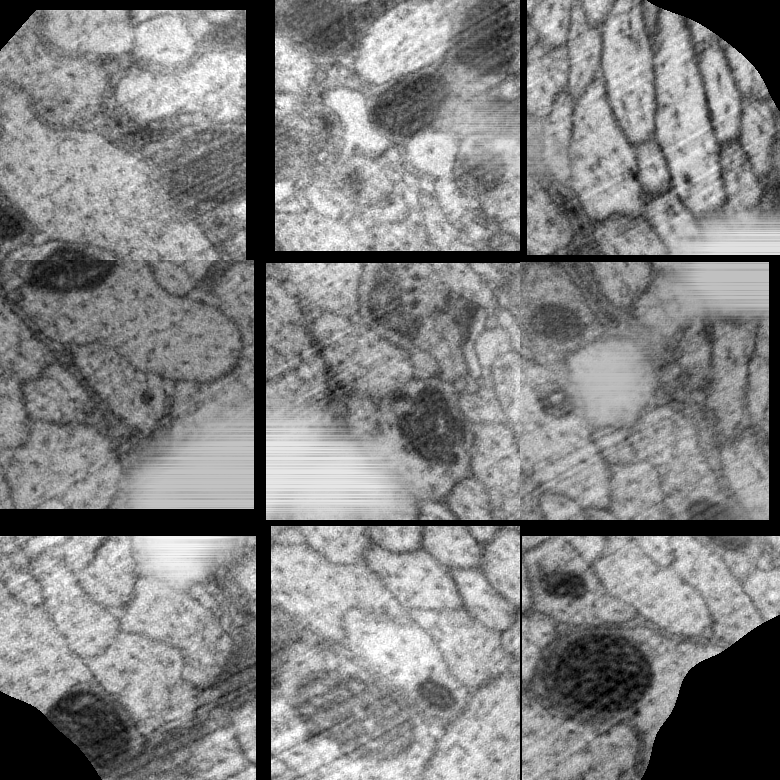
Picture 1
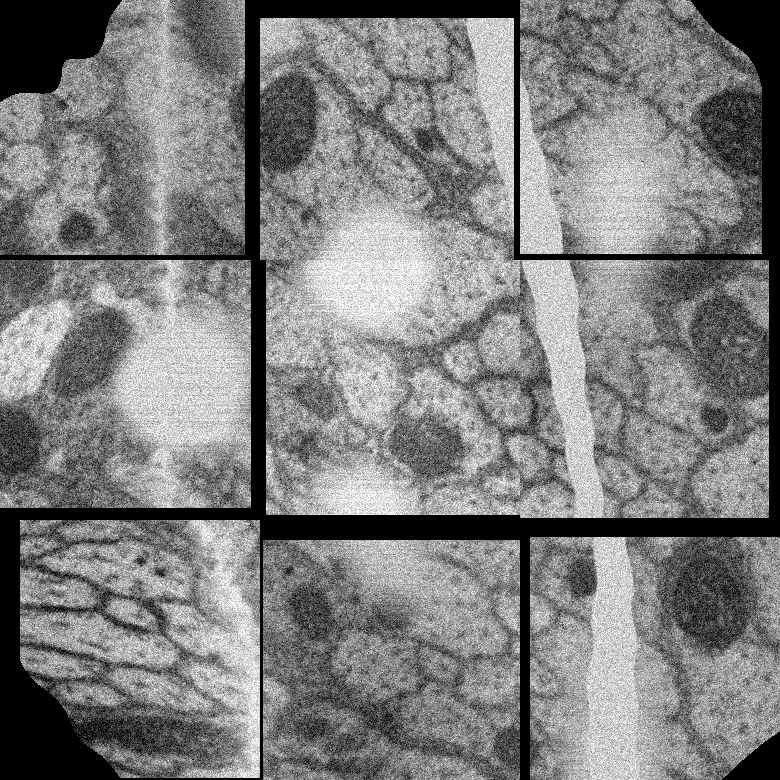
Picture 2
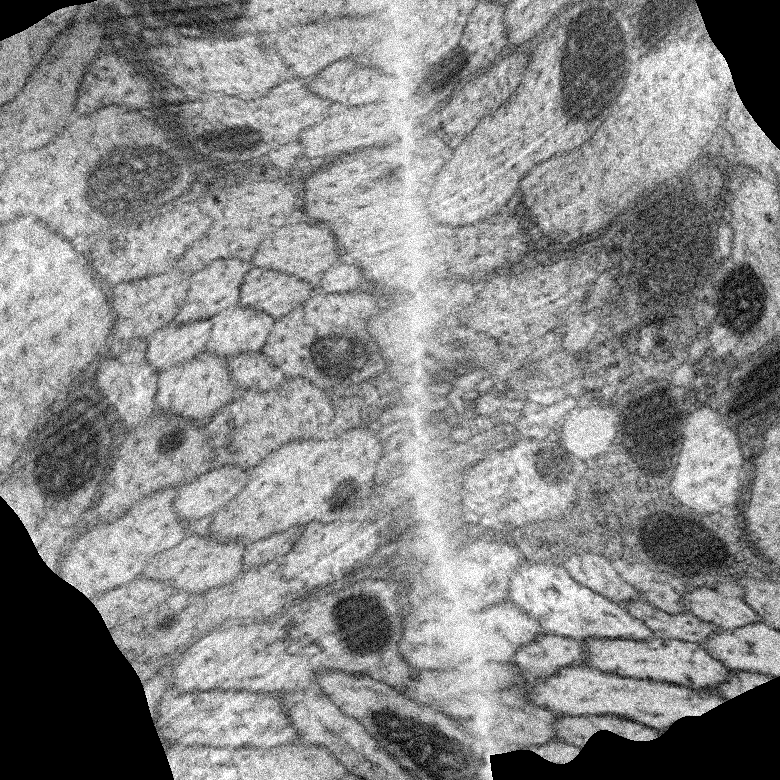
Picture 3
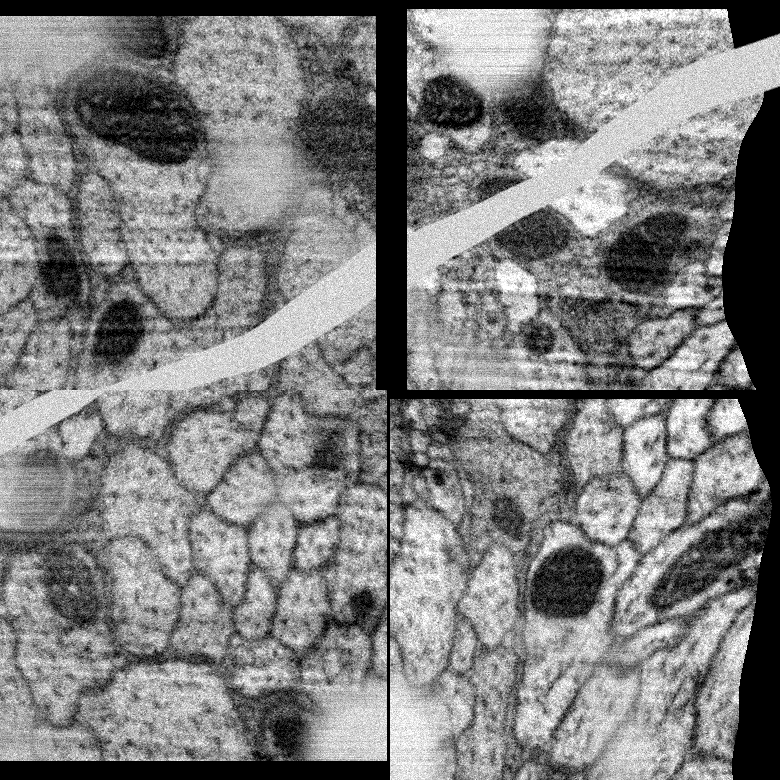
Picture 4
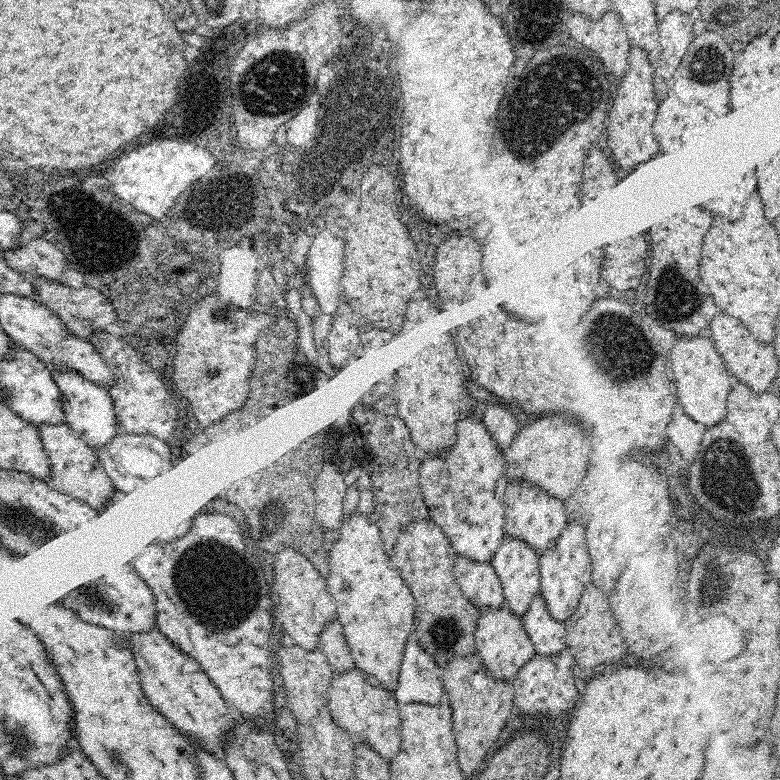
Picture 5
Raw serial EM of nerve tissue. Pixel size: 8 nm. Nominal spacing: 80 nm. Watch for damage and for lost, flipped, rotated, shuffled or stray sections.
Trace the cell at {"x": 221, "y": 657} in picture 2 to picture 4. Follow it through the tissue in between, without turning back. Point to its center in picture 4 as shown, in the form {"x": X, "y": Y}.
{"x": 645, "y": 447}

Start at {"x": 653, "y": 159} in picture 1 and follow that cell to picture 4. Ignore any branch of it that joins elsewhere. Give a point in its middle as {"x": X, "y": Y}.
{"x": 686, "y": 435}

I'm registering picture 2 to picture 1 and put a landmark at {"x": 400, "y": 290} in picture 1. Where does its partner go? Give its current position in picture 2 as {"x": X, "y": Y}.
{"x": 289, "y": 406}

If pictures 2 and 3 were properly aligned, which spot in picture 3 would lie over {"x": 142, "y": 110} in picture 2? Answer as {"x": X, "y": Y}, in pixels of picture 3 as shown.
{"x": 707, "y": 123}

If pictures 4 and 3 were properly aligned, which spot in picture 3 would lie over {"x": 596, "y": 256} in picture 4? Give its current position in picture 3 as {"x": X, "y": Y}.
{"x": 651, "y": 504}

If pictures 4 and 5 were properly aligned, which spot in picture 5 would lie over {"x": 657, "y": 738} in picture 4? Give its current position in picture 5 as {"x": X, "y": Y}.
{"x": 125, "y": 742}

